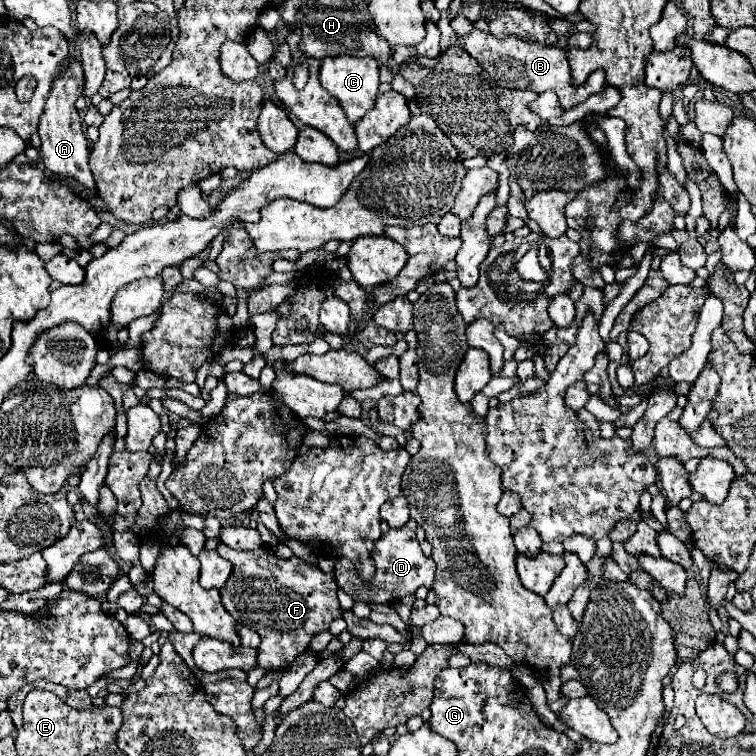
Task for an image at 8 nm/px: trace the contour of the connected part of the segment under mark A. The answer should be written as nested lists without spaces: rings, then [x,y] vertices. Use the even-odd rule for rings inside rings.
[[[70,58],[70,66],[68,70],[64,70],[52,84],[52,92],[44,104],[44,114],[40,118],[40,126],[38,126],[38,134],[42,138],[42,160],[46,170],[50,170],[56,176],[64,176],[64,178],[72,178],[78,184],[86,186],[88,190],[94,190],[94,176],[90,172],[88,166],[88,158],[90,158],[90,148],[88,148],[88,140],[82,132],[82,120],[80,114],[74,106],[74,102],[78,100],[78,96],[82,96],[84,90],[84,76],[82,76],[82,66],[78,60]]]

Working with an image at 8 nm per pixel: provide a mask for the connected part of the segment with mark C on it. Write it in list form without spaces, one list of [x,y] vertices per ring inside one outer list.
[[[336,56],[324,58],[320,64],[320,80],[322,86],[338,98],[342,110],[346,112],[350,122],[358,122],[364,118],[376,104],[378,96],[378,62],[374,58],[352,58],[352,56]]]

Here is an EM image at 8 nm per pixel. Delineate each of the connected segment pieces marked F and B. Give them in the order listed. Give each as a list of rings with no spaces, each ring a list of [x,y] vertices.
[[[220,544],[218,550],[220,556],[230,560],[234,566],[228,582],[220,590],[222,604],[238,624],[252,628],[262,638],[256,668],[266,672],[286,670],[298,654],[306,652],[314,634],[328,630],[330,622],[342,616],[342,608],[336,598],[338,586],[332,574],[326,574],[296,556],[282,560],[268,548],[236,552]]]
[[[472,28],[472,32],[468,32],[466,36],[456,34],[458,46],[464,48],[472,58],[476,58],[476,62],[488,70],[488,74],[504,88],[516,88],[516,90],[532,90],[536,94],[552,90],[558,96],[558,102],[562,108],[572,108],[574,104],[584,102],[588,96],[592,94],[600,94],[606,86],[606,76],[604,70],[594,70],[588,80],[580,86],[572,84],[572,72],[568,66],[568,50],[570,46],[576,48],[590,48],[592,46],[592,34],[572,34],[566,42],[566,46],[544,46],[538,42],[530,42],[530,40],[522,40],[518,36],[504,36],[502,40],[494,38],[492,34],[480,30],[480,28]]]

